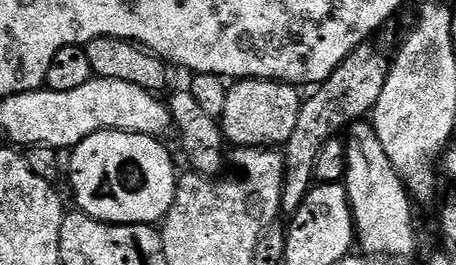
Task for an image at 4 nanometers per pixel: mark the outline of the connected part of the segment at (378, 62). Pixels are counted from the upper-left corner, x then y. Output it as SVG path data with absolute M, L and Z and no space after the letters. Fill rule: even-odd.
M365 44L359 46L354 52L350 52L350 56L346 56L346 60L338 64L336 71L325 82L319 83L309 93L313 93L309 98L307 95L301 101L298 124L290 140L282 147L284 187L280 208L285 215L295 214L302 200L306 200L308 191L314 185L318 156L323 146L331 138L337 137L353 119L367 119L378 104L378 96L382 96L382 88L386 84L390 58L389 55L384 55L378 47L372 45Z

